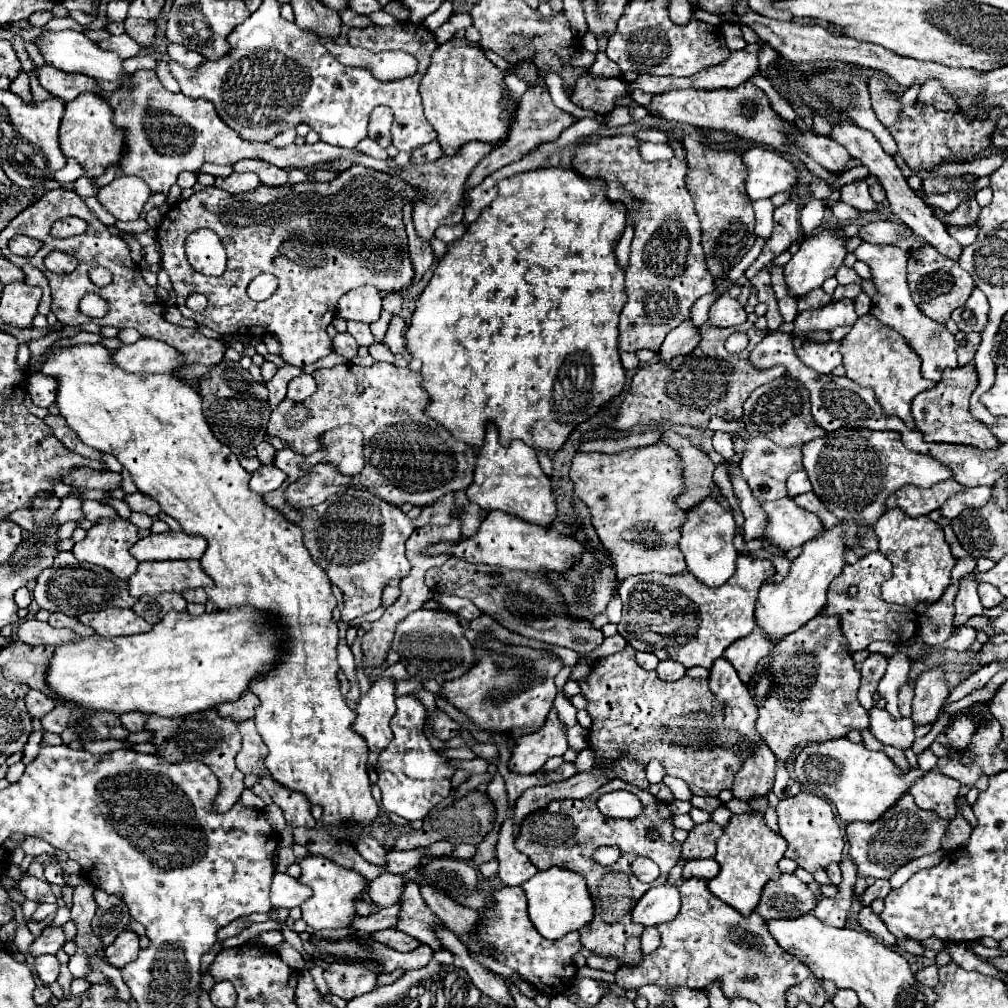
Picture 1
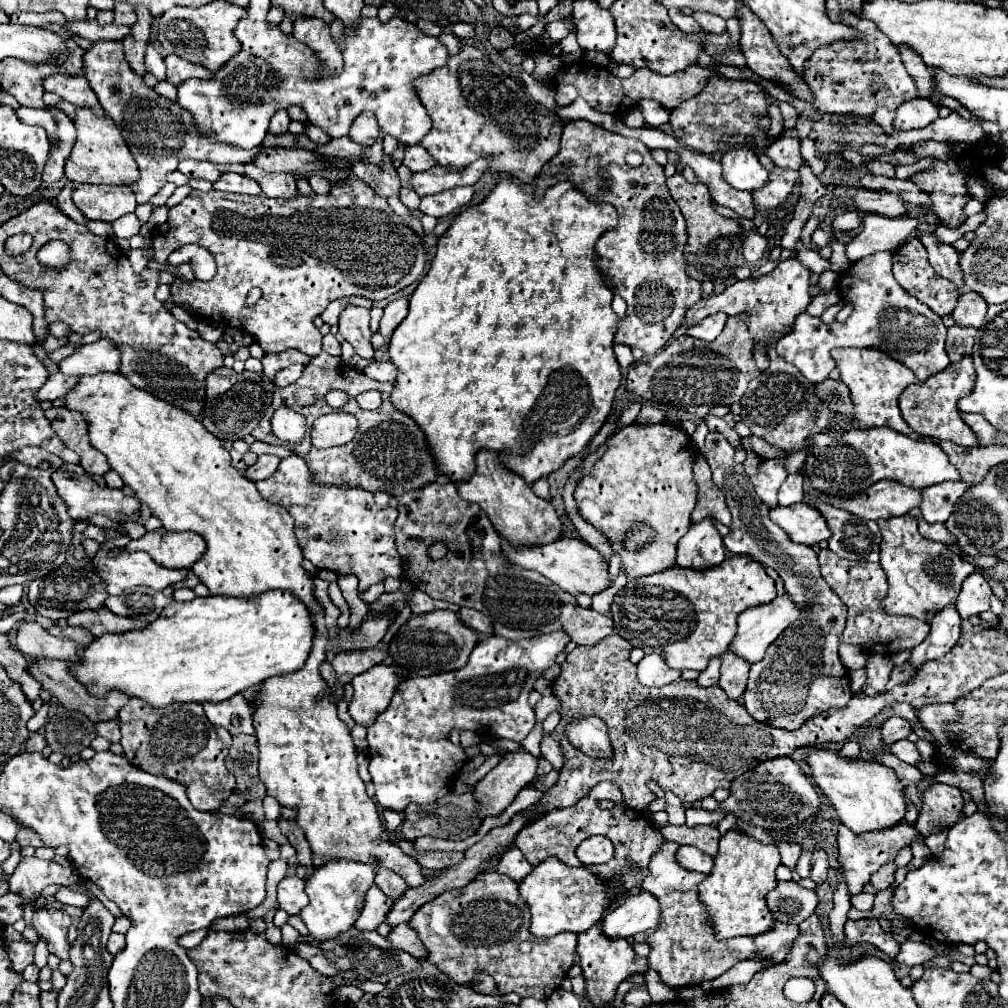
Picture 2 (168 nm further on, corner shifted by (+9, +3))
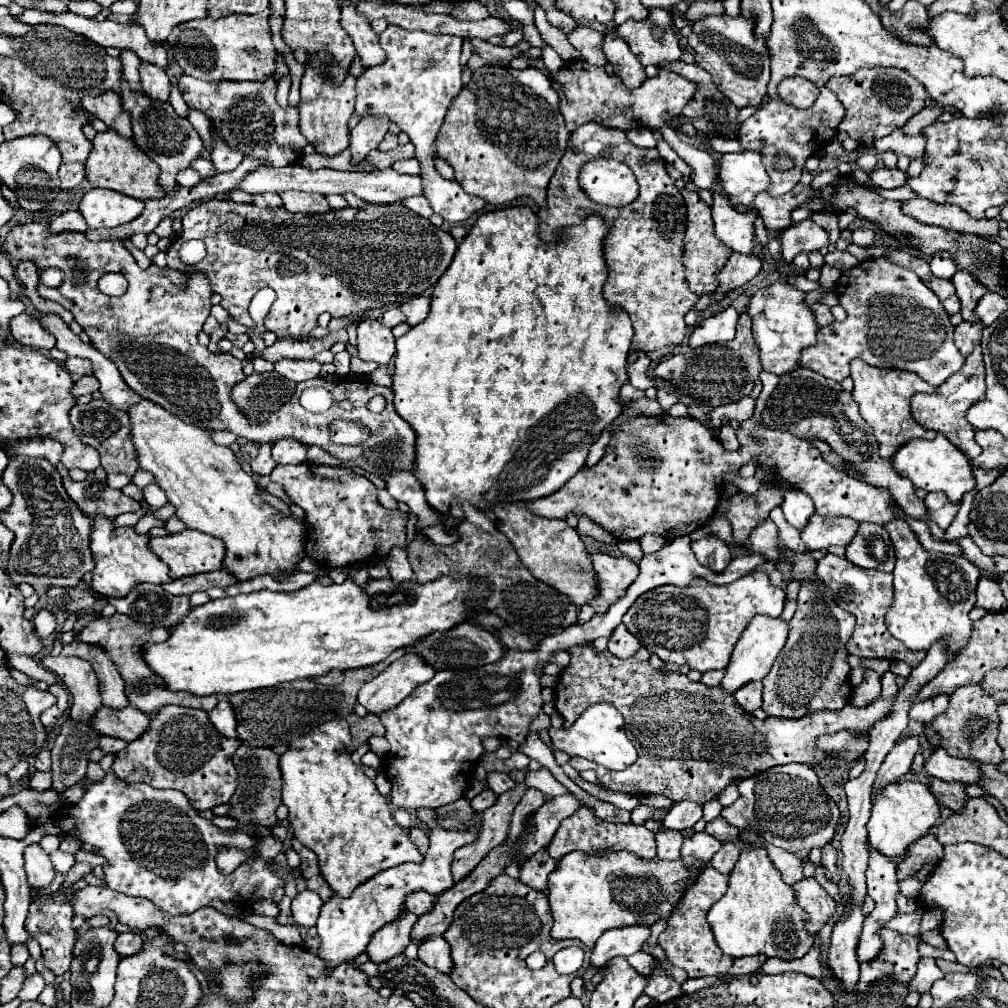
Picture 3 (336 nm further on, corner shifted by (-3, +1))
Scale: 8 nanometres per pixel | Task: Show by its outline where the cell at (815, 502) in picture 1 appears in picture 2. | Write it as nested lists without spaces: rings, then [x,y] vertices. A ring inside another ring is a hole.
[[[804,500],[804,502],[818,508],[826,518],[832,530],[832,538],[828,540],[832,552],[836,552],[840,558],[854,562],[878,562],[882,538],[876,522],[862,520],[860,516],[854,516],[850,512],[832,508],[816,500],[814,502]]]

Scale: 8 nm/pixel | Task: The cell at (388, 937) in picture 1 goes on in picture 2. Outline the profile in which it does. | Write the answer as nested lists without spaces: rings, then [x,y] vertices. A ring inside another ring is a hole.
[[[398,924],[398,926],[394,926],[394,930],[390,932],[388,938],[390,938],[390,942],[394,944],[394,948],[404,950],[404,952],[412,954],[412,956],[418,958],[418,960],[422,960],[422,958],[428,956],[428,952],[426,952],[422,940],[418,938],[416,930],[410,928],[408,924]]]

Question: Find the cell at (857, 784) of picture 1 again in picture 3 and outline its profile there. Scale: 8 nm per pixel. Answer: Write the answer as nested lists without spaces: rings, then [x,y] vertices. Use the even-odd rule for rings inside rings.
[[[902,780],[892,782],[878,790],[872,798],[872,818],[868,822],[868,842],[882,854],[890,858],[902,858],[906,854],[908,844],[916,842],[924,836],[940,818],[940,806],[926,784]]]

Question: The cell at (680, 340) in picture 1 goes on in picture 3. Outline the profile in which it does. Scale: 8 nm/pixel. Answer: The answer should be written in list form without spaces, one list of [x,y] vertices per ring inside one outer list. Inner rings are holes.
[[[778,280],[766,288],[760,288],[752,294],[746,314],[752,318],[752,328],[756,334],[756,344],[760,348],[762,368],[778,376],[794,370],[798,366],[798,354],[816,342],[818,324],[812,308],[806,304],[806,294],[792,286],[788,280]]]

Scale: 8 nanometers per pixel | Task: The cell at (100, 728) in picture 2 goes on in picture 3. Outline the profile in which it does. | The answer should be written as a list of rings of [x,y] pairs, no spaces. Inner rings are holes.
[[[100,736],[100,748],[104,750],[104,754],[116,754],[126,746],[126,740],[122,738],[114,738],[114,736]]]

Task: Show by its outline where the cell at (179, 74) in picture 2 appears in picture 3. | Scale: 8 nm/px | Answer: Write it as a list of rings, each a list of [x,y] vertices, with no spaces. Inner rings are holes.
[[[182,74],[178,78],[178,90],[190,108],[198,108],[210,120],[222,124],[220,132],[230,146],[240,146],[244,154],[264,158],[268,160],[268,166],[280,168],[296,164],[302,156],[302,148],[308,142],[300,134],[298,110],[278,106],[276,80],[276,76],[270,76],[264,82],[204,82],[190,74]]]

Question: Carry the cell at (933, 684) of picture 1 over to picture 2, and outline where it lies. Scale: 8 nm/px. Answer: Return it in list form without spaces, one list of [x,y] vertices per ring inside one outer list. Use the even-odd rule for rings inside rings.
[[[892,716],[892,718],[886,720],[884,726],[882,726],[882,744],[888,748],[890,744],[894,744],[894,742],[898,742],[898,740],[908,738],[910,732],[912,732],[912,728],[910,728],[910,722],[908,722],[908,720],[898,718],[898,716]]]

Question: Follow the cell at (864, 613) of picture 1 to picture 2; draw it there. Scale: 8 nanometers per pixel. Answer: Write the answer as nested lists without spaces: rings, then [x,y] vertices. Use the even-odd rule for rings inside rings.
[[[820,550],[820,574],[832,588],[832,592],[846,604],[848,608],[848,624],[844,628],[844,640],[842,644],[856,644],[864,648],[866,652],[888,652],[890,656],[902,650],[916,648],[928,634],[930,624],[922,620],[914,620],[910,616],[890,616],[882,608],[882,596],[886,596],[886,576],[880,564],[868,564],[868,562],[850,562],[844,558],[834,556],[830,550]]]

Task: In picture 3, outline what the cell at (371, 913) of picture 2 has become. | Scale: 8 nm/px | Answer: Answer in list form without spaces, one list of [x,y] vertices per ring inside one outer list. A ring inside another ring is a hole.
[[[402,910],[402,914],[396,920],[384,924],[372,936],[372,940],[370,940],[368,948],[366,948],[370,960],[374,964],[380,964],[380,962],[384,962],[384,960],[388,960],[388,958],[404,952],[404,948],[410,942],[410,938],[408,938],[410,928],[414,926],[416,920],[418,918],[414,914],[410,914],[410,910]]]

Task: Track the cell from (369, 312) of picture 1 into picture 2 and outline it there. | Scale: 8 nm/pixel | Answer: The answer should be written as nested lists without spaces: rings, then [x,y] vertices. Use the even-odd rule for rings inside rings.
[[[346,306],[340,316],[340,334],[354,346],[356,354],[362,358],[374,358],[372,348],[372,330],[368,326],[370,314],[366,308],[360,306]]]

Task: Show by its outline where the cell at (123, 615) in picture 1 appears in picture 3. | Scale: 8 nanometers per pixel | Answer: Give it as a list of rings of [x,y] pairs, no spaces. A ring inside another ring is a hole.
[[[114,614],[110,618],[98,618],[94,622],[90,622],[80,634],[78,634],[78,640],[80,642],[88,642],[88,644],[98,644],[102,648],[108,650],[110,658],[114,660],[118,672],[122,672],[122,678],[126,682],[126,696],[130,700],[132,706],[136,706],[138,710],[150,714],[154,710],[158,710],[158,706],[164,706],[164,704],[178,704],[178,706],[194,706],[194,708],[202,708],[202,710],[212,710],[216,704],[218,704],[218,698],[216,696],[206,696],[206,698],[198,698],[198,696],[192,696],[192,694],[182,694],[182,692],[170,692],[166,690],[162,678],[158,678],[148,666],[140,666],[142,660],[140,660],[140,648],[142,644],[146,642],[164,642],[166,638],[170,636],[170,632],[166,628],[150,628],[148,626],[148,638],[146,638],[146,624],[142,622],[136,622],[132,620],[130,616],[126,614]]]

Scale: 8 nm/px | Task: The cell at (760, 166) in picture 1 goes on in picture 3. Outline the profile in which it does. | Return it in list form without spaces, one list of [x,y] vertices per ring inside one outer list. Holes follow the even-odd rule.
[[[738,152],[724,154],[718,170],[720,186],[732,206],[752,204],[754,196],[770,186],[770,176],[764,170],[760,152]]]

